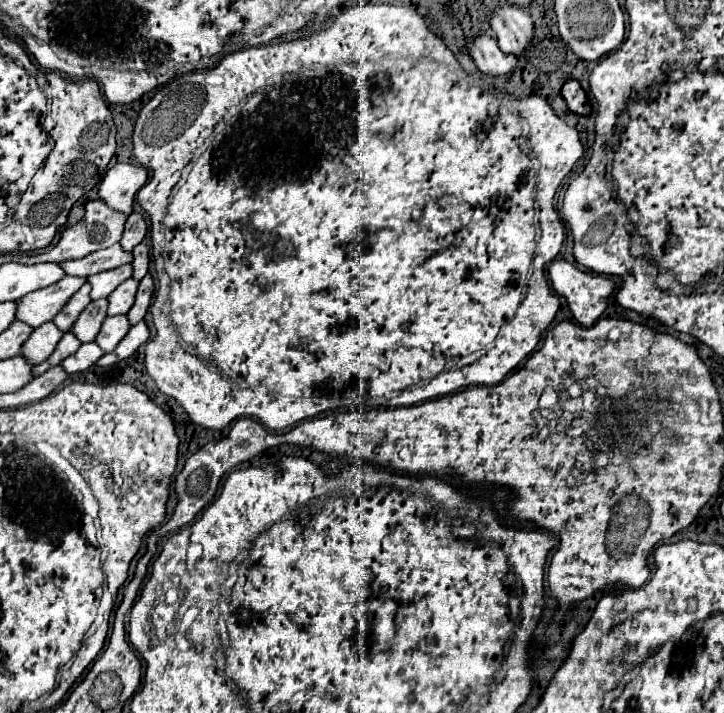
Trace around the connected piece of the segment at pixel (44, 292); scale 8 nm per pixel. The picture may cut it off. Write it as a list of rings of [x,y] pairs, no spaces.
[[[66,276],[64,280],[58,280],[50,288],[42,288],[38,292],[30,292],[30,296],[24,296],[18,302],[16,318],[38,328],[44,322],[54,320],[54,316],[66,306],[66,302],[86,284],[86,278],[80,276]]]

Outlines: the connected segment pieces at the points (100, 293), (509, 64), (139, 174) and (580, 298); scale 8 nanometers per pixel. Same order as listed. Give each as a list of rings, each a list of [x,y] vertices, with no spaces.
[[[126,264],[126,266],[118,266],[110,272],[102,272],[102,274],[94,274],[88,278],[90,286],[92,286],[92,300],[98,300],[98,298],[108,298],[124,280],[128,280],[132,276],[132,264]]]
[[[482,32],[470,44],[470,56],[474,58],[478,70],[488,74],[488,76],[506,76],[506,74],[512,74],[518,66],[518,58],[516,56],[506,56],[498,48],[496,40],[486,32]]]
[[[116,164],[110,168],[100,184],[100,198],[110,204],[112,210],[124,212],[126,216],[132,212],[132,204],[136,200],[138,190],[146,184],[148,170],[136,164]]]
[[[556,260],[550,264],[548,268],[548,276],[552,282],[552,288],[556,290],[556,294],[564,296],[568,300],[568,308],[572,312],[572,316],[582,324],[582,326],[592,326],[602,312],[608,306],[610,296],[616,290],[616,282],[608,276],[598,276],[598,274],[590,274],[588,270],[580,270],[576,264],[570,264],[566,260]]]

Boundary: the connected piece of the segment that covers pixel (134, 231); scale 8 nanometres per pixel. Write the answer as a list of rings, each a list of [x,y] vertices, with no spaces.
[[[132,212],[132,214],[128,216],[128,220],[126,220],[126,230],[124,230],[124,236],[122,236],[122,240],[120,240],[122,248],[124,248],[124,250],[132,250],[136,244],[140,244],[140,242],[144,240],[146,232],[148,232],[148,226],[146,226],[144,216]]]

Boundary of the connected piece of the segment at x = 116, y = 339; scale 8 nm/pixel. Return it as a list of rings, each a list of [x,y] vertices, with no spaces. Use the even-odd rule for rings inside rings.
[[[124,314],[112,316],[102,324],[102,330],[100,330],[96,342],[104,352],[112,352],[120,344],[120,340],[126,336],[128,330],[130,330],[130,322]]]

